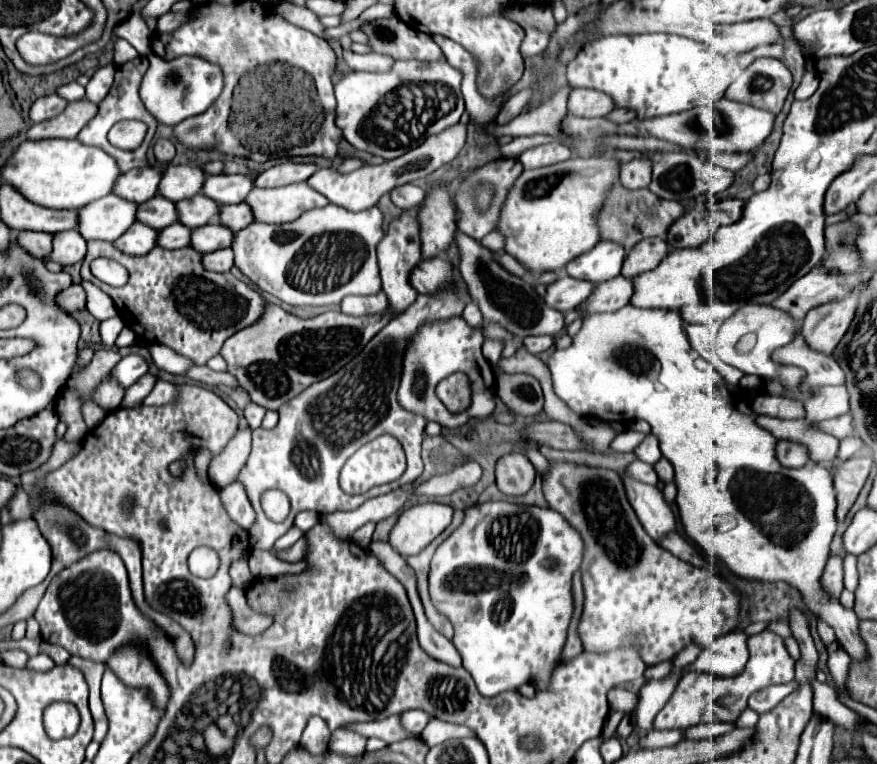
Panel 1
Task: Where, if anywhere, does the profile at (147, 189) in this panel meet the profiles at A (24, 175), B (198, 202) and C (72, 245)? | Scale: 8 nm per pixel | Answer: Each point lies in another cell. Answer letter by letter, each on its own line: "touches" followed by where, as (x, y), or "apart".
A: touches (114, 184)
B: apart
C: apart

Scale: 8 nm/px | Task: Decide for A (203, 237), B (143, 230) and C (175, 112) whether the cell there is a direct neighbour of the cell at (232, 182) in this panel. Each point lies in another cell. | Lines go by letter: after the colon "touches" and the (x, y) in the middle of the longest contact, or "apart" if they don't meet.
A: apart
B: apart
C: apart

